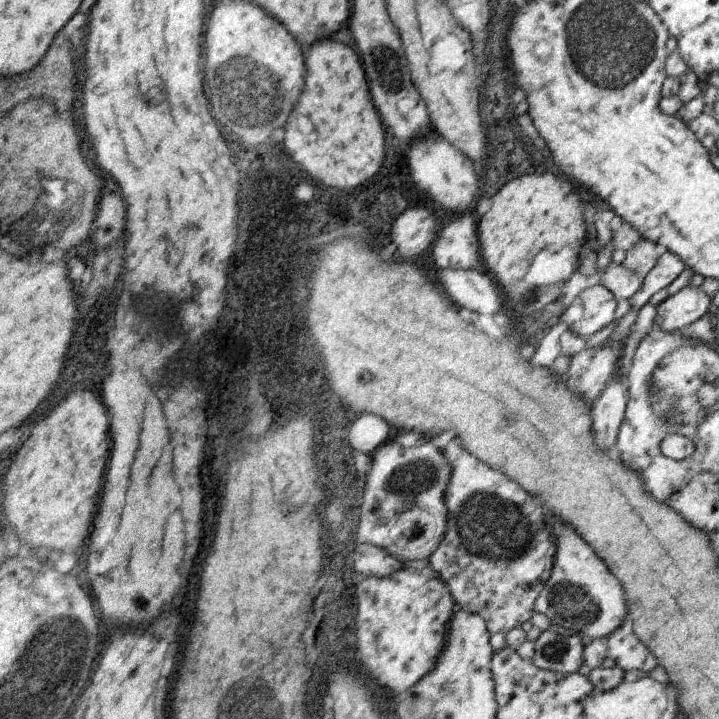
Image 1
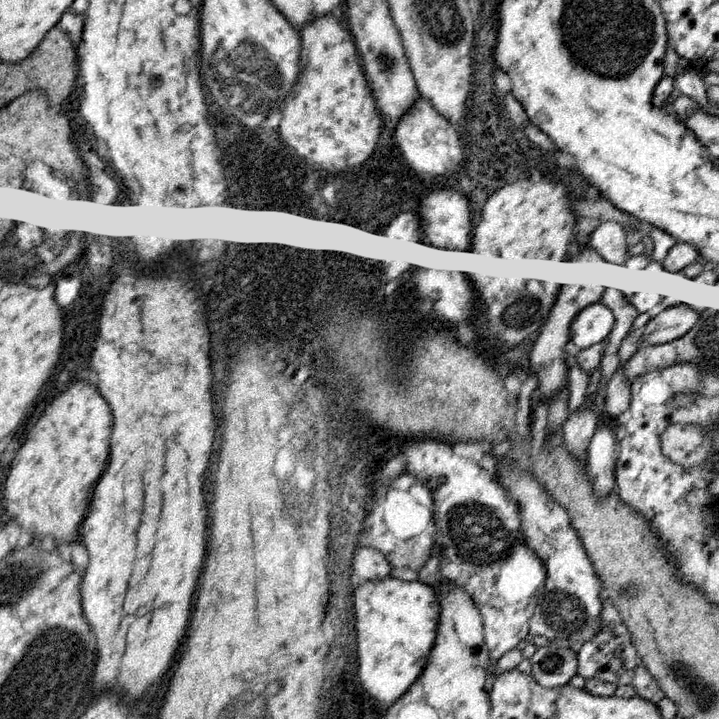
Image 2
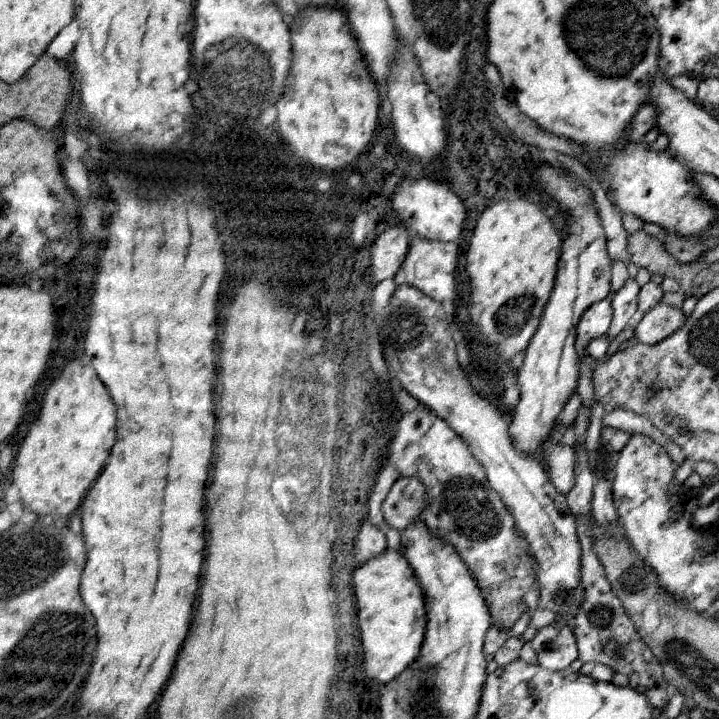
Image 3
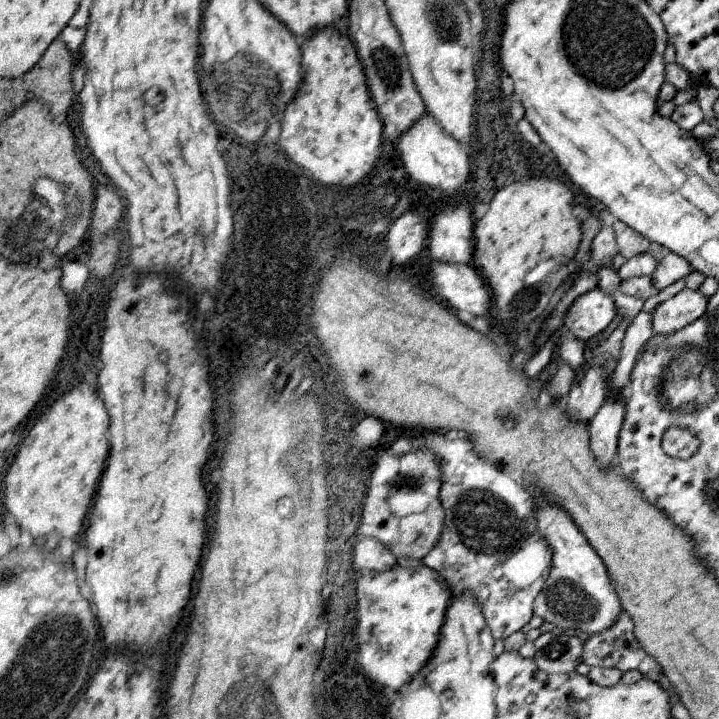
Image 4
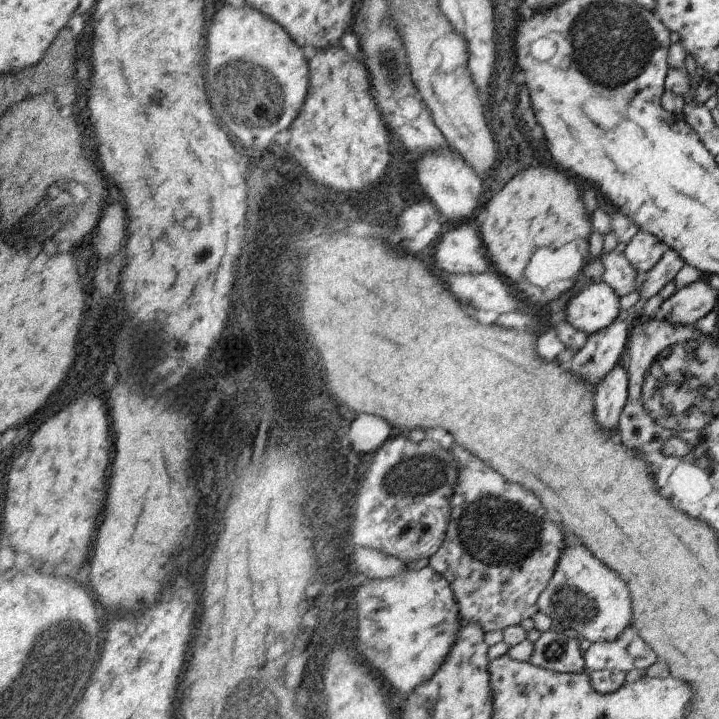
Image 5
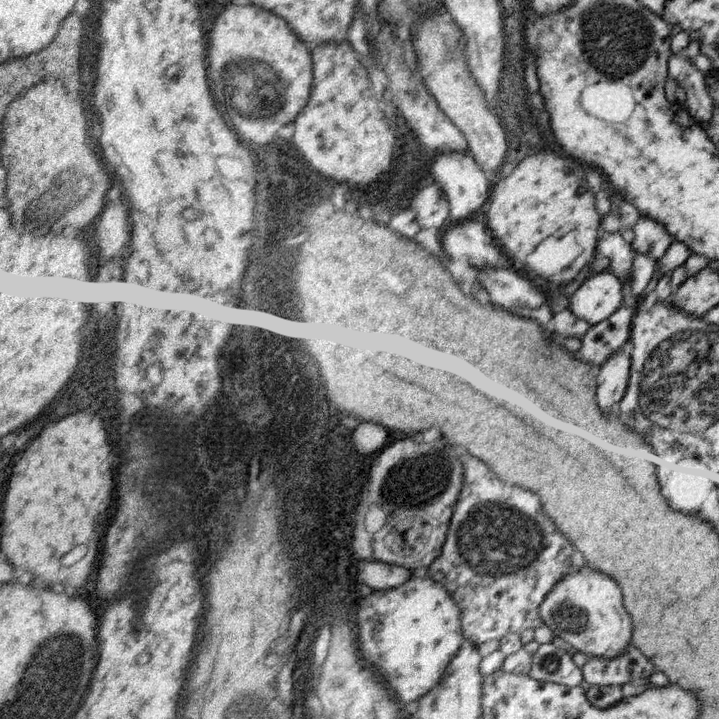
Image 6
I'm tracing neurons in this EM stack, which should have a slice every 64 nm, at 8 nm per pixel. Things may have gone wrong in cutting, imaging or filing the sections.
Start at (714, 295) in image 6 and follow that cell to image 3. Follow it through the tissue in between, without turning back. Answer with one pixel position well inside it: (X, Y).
(659, 324)

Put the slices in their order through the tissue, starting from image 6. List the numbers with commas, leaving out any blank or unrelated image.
6, 5, 1, 4, 2, 3

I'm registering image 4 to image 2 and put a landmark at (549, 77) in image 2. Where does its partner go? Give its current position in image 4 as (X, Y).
(548, 84)

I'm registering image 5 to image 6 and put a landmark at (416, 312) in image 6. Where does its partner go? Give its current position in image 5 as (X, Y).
(413, 321)

